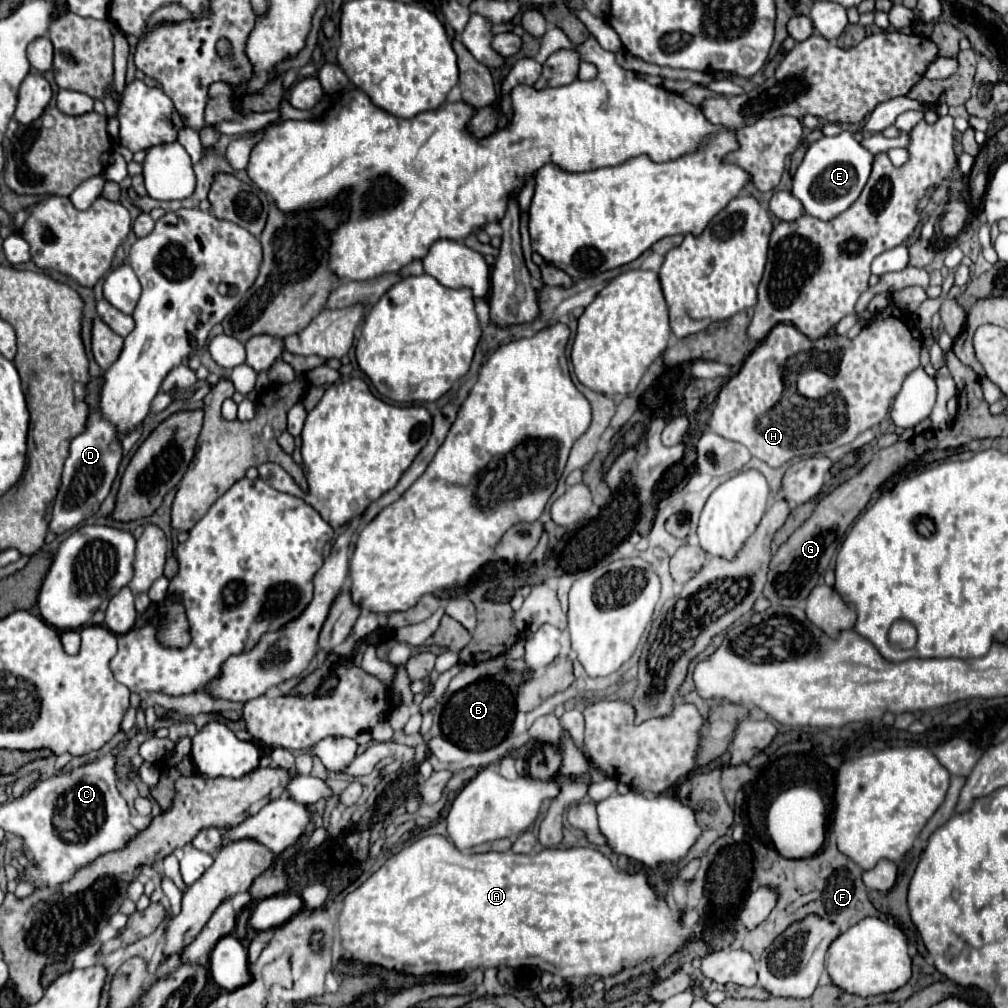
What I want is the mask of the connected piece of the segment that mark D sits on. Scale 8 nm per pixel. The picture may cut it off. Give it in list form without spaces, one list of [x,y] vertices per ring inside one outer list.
[[[91,377],[87,383],[85,403],[89,405],[89,417],[87,417],[83,433],[79,433],[69,445],[69,457],[65,459],[65,465],[63,465],[61,487],[55,497],[53,517],[49,523],[49,529],[57,535],[61,535],[69,529],[75,529],[81,521],[89,519],[91,515],[95,515],[99,511],[99,505],[109,495],[111,485],[119,471],[119,463],[123,457],[121,437],[119,437],[117,427],[111,421],[107,421],[99,409],[101,385],[103,385],[103,377]]]

